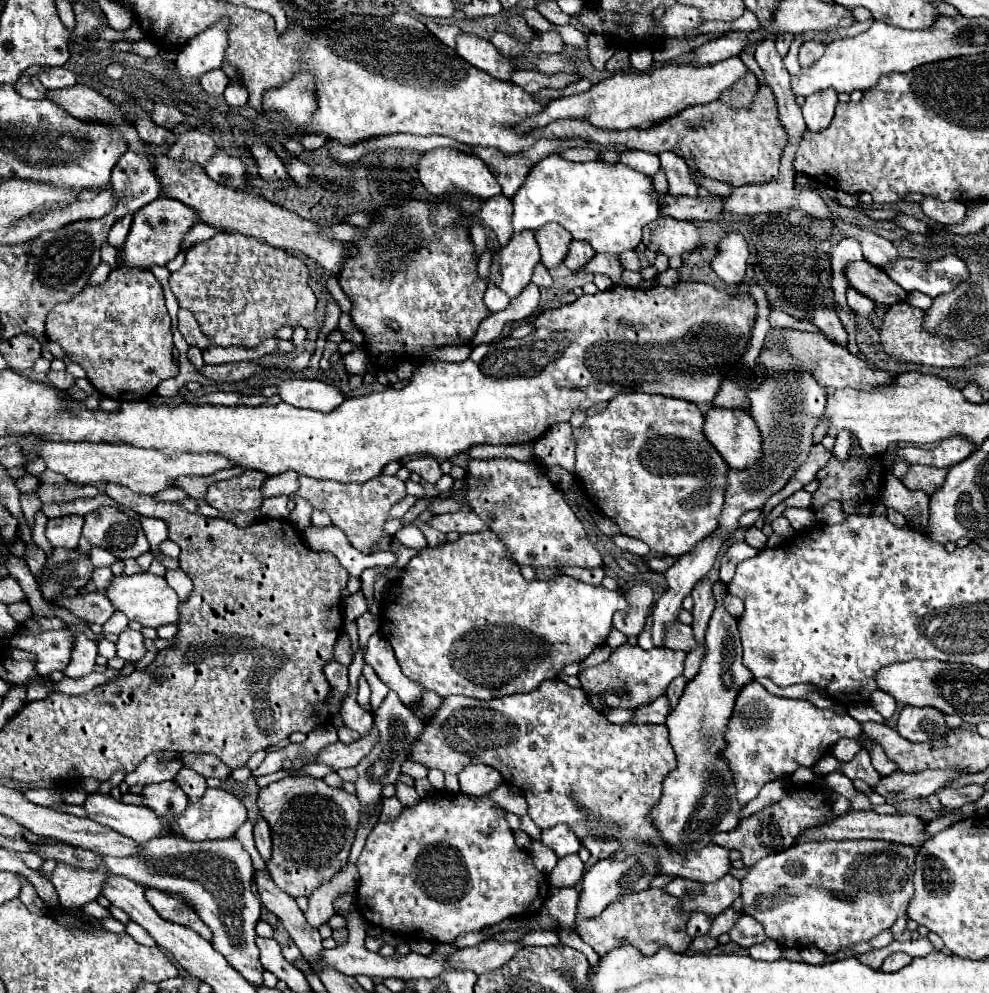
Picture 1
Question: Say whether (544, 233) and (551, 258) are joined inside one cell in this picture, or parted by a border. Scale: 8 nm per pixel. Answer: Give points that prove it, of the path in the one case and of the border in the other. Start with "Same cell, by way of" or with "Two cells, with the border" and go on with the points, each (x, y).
Same cell, by way of (546, 245)

